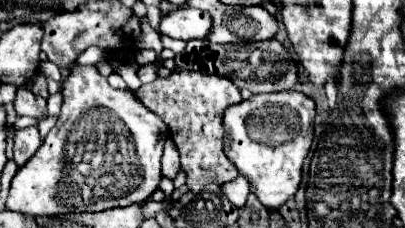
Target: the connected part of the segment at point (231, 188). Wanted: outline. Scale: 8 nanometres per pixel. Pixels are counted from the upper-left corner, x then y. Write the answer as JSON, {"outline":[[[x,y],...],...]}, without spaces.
{"outline":[[[239,175],[235,181],[231,181],[231,185],[221,187],[221,189],[227,195],[227,199],[231,199],[231,203],[235,203],[235,207],[243,207],[247,201],[247,195],[250,194],[249,181],[243,175]]]}

